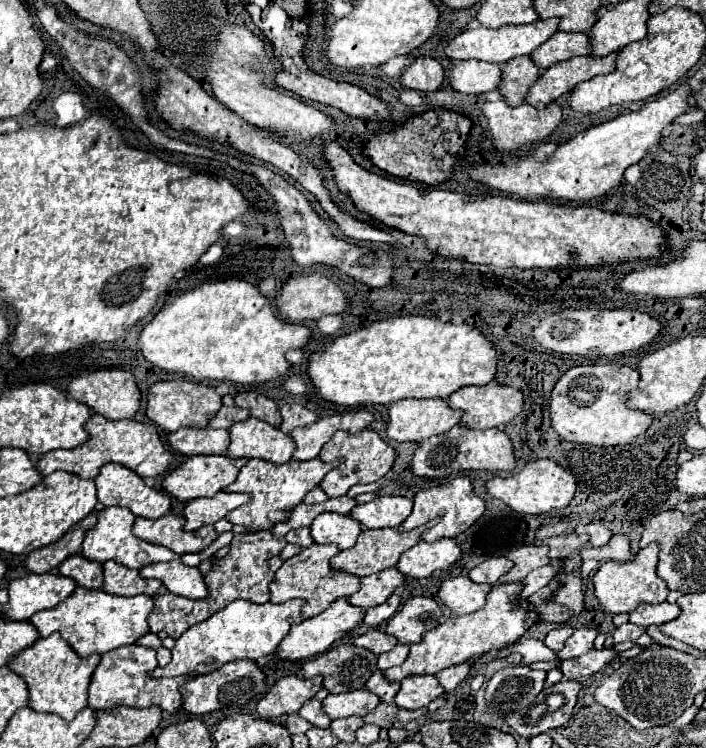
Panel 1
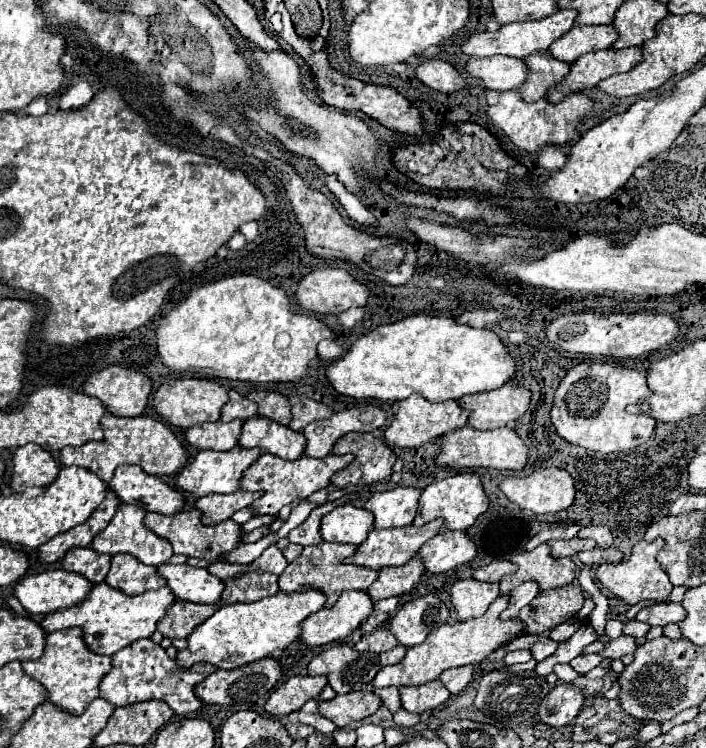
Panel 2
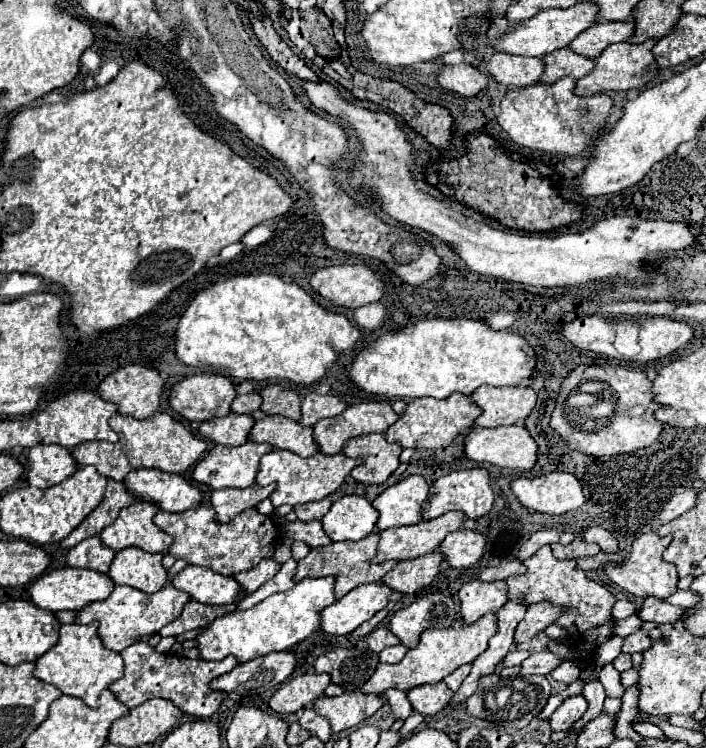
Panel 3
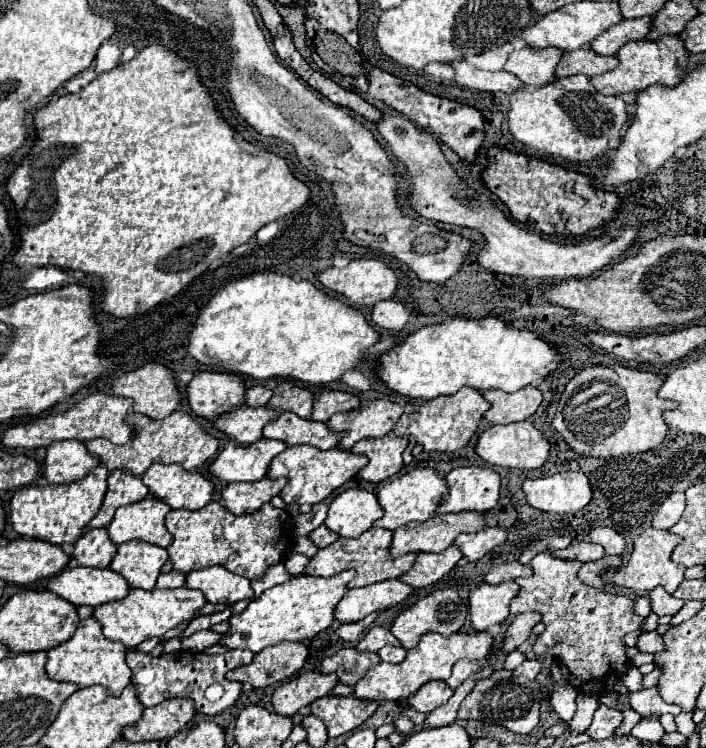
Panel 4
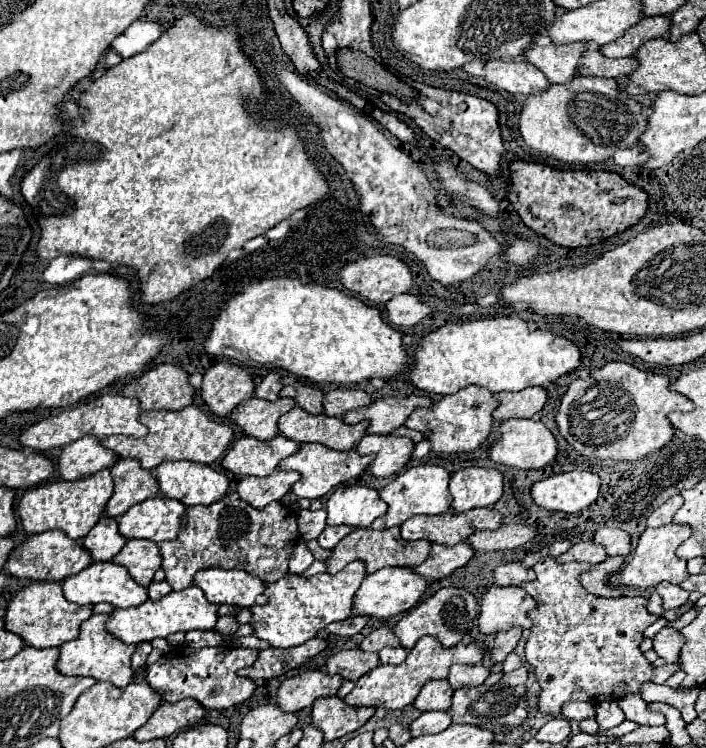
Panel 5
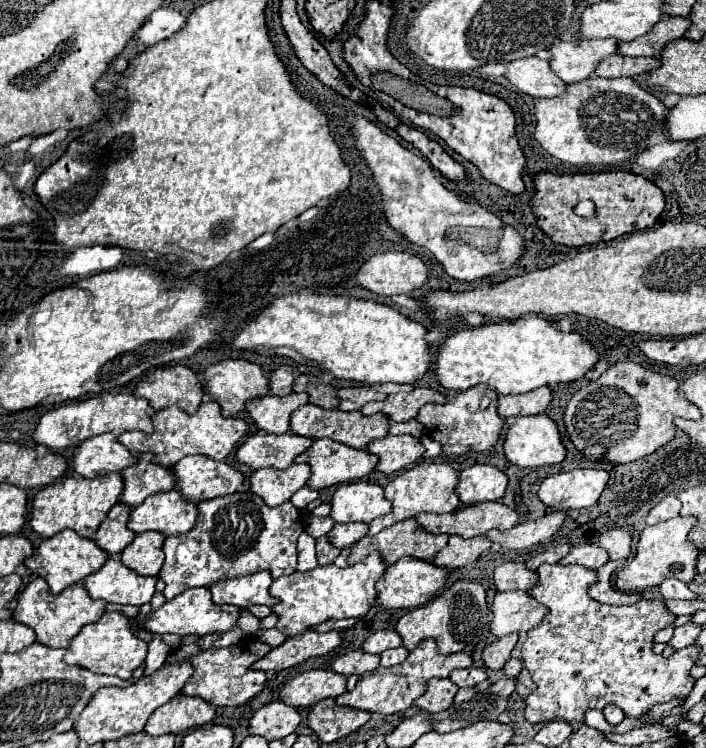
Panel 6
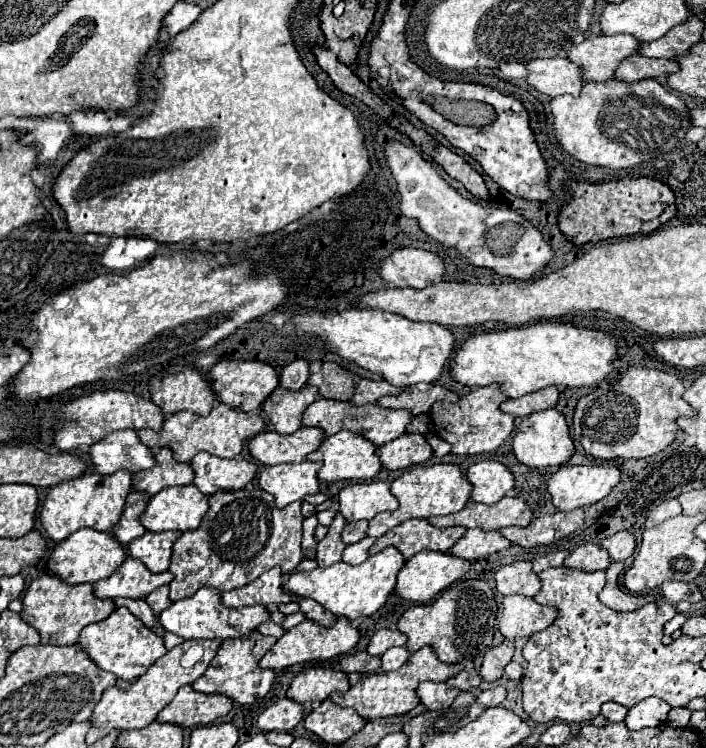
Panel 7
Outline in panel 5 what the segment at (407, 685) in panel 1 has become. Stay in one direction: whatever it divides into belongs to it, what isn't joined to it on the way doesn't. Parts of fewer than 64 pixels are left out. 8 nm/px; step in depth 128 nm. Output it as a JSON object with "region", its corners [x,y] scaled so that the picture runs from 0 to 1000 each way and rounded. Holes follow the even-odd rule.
{"region":[[[609,909],[601,914],[586,936],[586,947],[601,949],[635,949],[640,944],[640,920],[635,909]]]}

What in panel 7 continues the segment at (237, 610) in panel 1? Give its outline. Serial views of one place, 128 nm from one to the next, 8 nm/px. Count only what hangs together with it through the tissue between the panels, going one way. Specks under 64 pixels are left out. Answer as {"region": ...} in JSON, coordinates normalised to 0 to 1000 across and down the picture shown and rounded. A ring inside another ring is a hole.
{"region":[[[550,730],[541,738],[518,746],[507,757],[479,751],[465,759],[445,759],[439,765],[416,765],[402,773],[399,786],[416,799],[442,799],[453,805],[462,816],[467,816],[470,821],[501,829],[507,824],[524,824],[547,807],[550,797],[558,789],[561,770],[569,757],[572,757],[572,746],[567,743],[567,738]]]}

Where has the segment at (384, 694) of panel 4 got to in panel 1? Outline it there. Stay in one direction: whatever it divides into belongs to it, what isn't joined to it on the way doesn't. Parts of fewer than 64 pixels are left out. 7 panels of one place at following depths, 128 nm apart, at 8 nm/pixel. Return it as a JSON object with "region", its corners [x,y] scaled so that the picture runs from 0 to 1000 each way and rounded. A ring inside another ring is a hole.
{"region":[[[742,778],[703,781],[691,791],[694,797],[686,813],[680,813],[680,818],[637,826],[620,834],[615,842],[603,845],[598,858],[581,864],[581,874],[567,890],[555,890],[544,898],[547,906],[555,912],[569,912],[575,904],[586,901],[620,901],[623,896],[643,888],[654,888],[669,877],[683,877],[694,869],[708,869],[728,861],[762,829],[762,821],[751,816],[748,805],[737,807],[737,786],[742,786]]]}

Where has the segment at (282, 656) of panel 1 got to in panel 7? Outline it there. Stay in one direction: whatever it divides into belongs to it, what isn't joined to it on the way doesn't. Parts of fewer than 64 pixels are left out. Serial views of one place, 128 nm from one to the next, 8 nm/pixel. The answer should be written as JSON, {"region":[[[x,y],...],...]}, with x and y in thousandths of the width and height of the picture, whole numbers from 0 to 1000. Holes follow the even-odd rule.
{"region":[[[609,735],[592,738],[581,749],[575,749],[572,759],[564,765],[558,794],[572,799],[572,802],[589,805],[589,807],[603,807],[612,799],[618,799],[626,789],[632,789],[640,778],[646,778],[652,770],[657,770],[657,765],[663,765],[666,754],[669,751],[652,749],[635,738],[609,738]]]}

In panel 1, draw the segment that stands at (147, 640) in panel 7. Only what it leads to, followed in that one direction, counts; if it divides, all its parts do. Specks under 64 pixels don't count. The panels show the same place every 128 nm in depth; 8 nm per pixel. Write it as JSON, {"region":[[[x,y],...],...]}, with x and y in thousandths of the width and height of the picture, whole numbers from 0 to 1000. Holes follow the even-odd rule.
{"region":[[[74,848],[68,853],[54,853],[42,866],[23,874],[11,885],[11,890],[17,898],[31,904],[31,909],[40,917],[40,947],[51,952],[74,952],[88,957],[91,963],[105,963],[108,952],[113,952],[122,944],[125,914],[139,885],[142,885],[142,877],[130,874],[130,877],[113,880],[88,856],[85,848]]]}

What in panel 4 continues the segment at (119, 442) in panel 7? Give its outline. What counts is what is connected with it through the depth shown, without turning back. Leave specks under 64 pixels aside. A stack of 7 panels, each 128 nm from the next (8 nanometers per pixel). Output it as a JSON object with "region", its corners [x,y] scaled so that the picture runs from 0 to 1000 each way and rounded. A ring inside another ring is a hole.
{"region":[[[91,588],[76,591],[65,599],[62,612],[62,639],[68,647],[96,647],[119,639],[142,615],[130,612],[116,591]]]}

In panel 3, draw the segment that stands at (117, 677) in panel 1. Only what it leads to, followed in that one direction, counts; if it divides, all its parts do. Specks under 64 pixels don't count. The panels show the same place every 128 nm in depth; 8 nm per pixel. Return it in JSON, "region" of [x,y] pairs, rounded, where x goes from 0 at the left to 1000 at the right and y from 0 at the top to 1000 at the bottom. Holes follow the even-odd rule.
{"region":[[[193,858],[176,866],[170,877],[176,882],[176,904],[164,909],[164,914],[153,917],[153,922],[161,925],[164,936],[170,936],[181,947],[193,947],[212,933],[235,933],[261,955],[269,955],[278,960],[297,960],[303,952],[309,952],[309,944],[317,928],[297,922],[297,912],[300,906],[309,906],[334,890],[334,880],[329,877],[312,885],[269,882],[246,874],[227,874],[210,858]]]}

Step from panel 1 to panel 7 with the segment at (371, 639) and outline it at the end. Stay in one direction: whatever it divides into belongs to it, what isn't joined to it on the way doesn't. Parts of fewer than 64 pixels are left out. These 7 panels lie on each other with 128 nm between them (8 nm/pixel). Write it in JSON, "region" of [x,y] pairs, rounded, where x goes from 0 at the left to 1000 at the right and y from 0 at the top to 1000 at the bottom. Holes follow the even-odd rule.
{"region":[[[541,840],[535,842],[527,853],[524,853],[524,861],[521,861],[521,872],[527,877],[541,877],[550,866],[555,864],[572,864],[575,861],[575,850],[567,845],[567,842],[552,842],[552,840]]]}

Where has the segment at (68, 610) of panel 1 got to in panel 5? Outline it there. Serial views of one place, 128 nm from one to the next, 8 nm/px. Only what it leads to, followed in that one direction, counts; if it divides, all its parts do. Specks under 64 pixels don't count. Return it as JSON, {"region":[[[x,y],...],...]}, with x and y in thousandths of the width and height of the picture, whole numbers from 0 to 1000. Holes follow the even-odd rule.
{"region":[[[266,783],[255,791],[241,791],[227,802],[207,802],[198,810],[187,813],[161,813],[153,832],[150,845],[176,861],[198,861],[212,858],[224,850],[235,853],[244,845],[266,845],[266,842],[300,842],[306,837],[309,810],[295,805],[289,791],[280,783]]]}

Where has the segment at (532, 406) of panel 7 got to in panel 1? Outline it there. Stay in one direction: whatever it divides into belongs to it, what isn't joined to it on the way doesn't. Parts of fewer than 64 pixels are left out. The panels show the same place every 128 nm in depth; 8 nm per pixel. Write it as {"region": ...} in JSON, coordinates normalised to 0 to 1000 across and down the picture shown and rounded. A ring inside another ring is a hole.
{"region":[[[657,516],[646,521],[640,529],[635,529],[635,543],[637,545],[652,545],[657,551],[654,567],[660,567],[669,575],[688,575],[688,572],[703,572],[705,567],[720,567],[731,553],[739,548],[739,524],[728,516]]]}

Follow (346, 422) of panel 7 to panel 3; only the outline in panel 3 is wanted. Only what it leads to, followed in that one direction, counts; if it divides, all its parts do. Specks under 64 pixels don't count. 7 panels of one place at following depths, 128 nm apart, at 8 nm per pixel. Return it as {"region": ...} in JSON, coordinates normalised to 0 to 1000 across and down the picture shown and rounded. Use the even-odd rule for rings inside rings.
{"region":[[[371,556],[360,564],[354,575],[357,591],[377,591],[385,599],[411,602],[428,612],[445,610],[450,604],[442,588],[442,572],[431,572],[402,556]]]}

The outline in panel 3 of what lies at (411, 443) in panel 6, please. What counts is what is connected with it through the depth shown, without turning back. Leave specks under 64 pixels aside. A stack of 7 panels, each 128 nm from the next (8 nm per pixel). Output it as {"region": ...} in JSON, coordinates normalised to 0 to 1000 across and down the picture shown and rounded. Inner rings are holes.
{"region":[[[516,580],[493,588],[484,602],[510,618],[496,636],[513,647],[541,647],[564,626],[564,610],[569,604],[567,594],[550,594],[541,580]]]}

